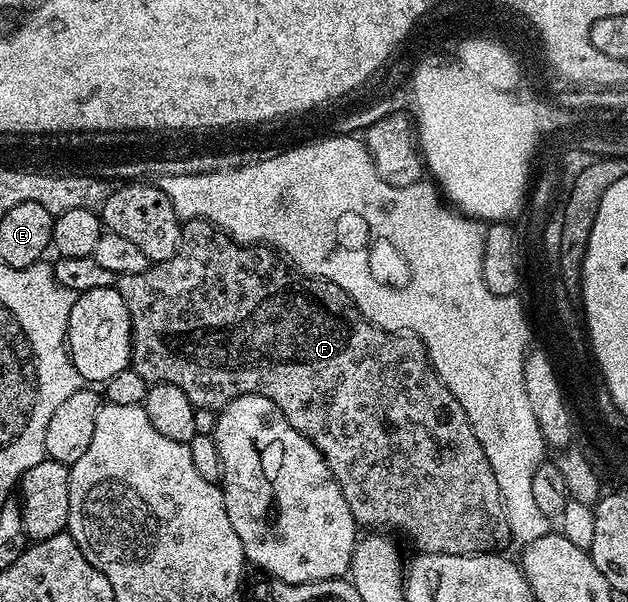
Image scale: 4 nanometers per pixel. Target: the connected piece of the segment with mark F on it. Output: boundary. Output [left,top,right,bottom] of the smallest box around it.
[114,218,512,556]

